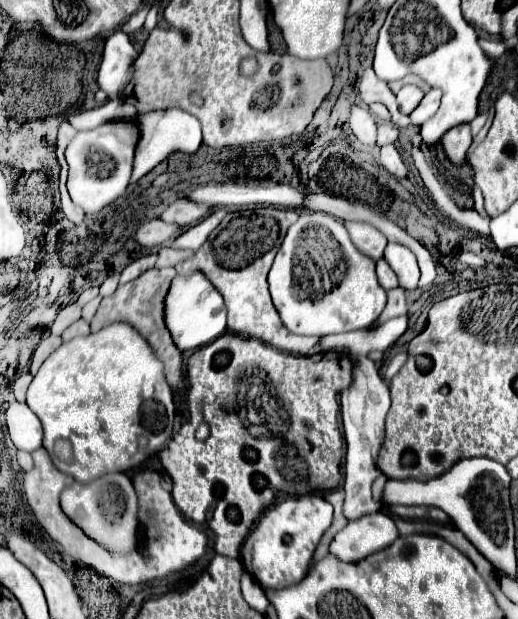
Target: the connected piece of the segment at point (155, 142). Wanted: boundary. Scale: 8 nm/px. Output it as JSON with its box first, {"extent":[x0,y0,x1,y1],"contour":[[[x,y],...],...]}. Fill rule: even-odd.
{"extent":[147,108,201,172],"contour":[[[181,108],[147,112],[147,172],[173,152],[195,154],[201,146],[199,120]],[[157,122],[157,130],[153,124]]]}

